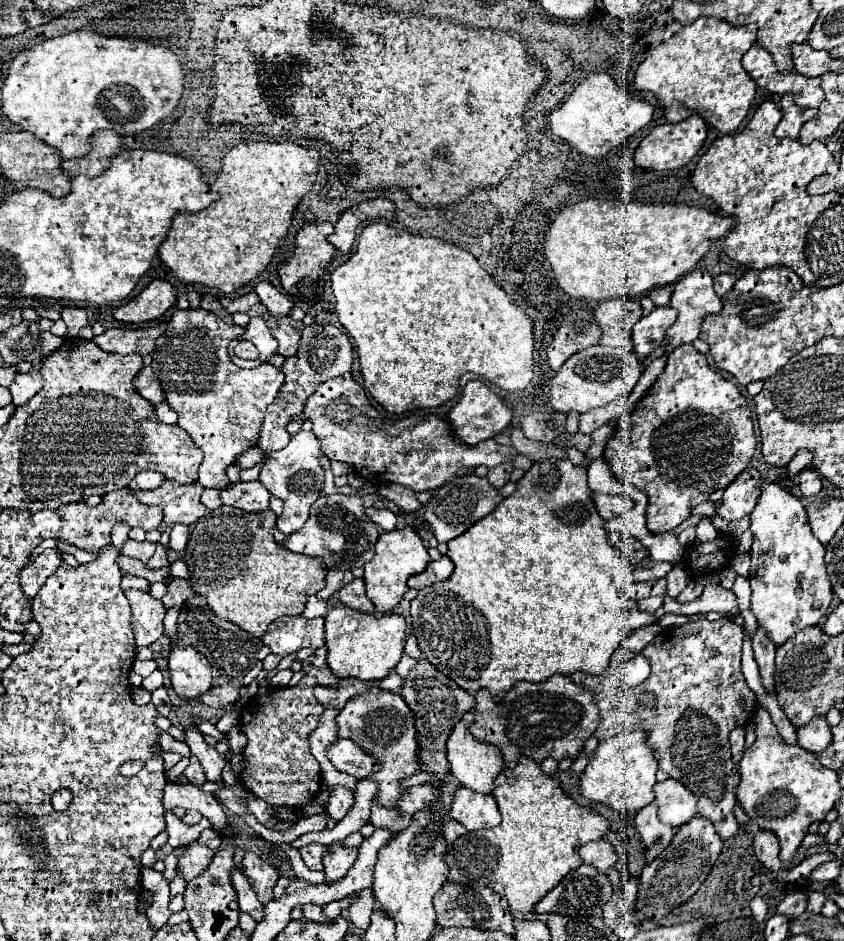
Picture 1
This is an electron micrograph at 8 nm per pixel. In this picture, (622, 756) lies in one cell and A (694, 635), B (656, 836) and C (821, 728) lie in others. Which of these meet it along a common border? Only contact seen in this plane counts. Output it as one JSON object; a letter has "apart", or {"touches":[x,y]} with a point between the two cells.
{"A":{"touches":[651,748]},"B":{"touches":[644,806]},"C":"apart"}

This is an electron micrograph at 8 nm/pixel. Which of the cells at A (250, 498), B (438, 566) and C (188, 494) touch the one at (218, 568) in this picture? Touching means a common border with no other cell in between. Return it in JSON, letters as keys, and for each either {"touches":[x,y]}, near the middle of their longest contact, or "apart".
{"A":{"touches":[244,510]},"B":"apart","C":{"touches":[200,518]}}

